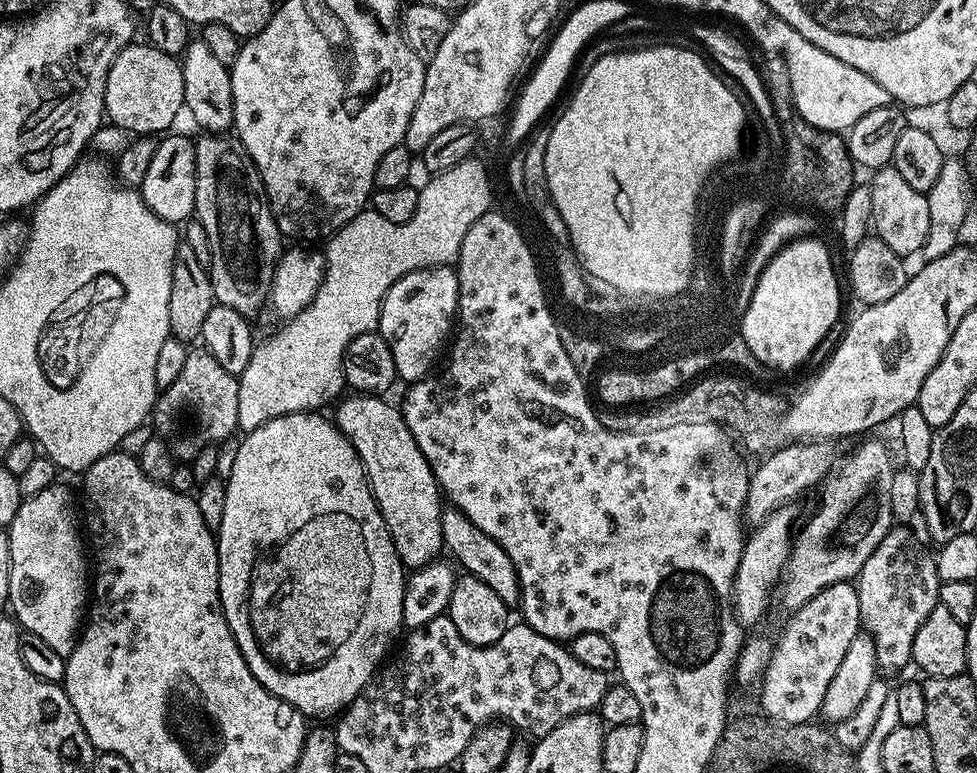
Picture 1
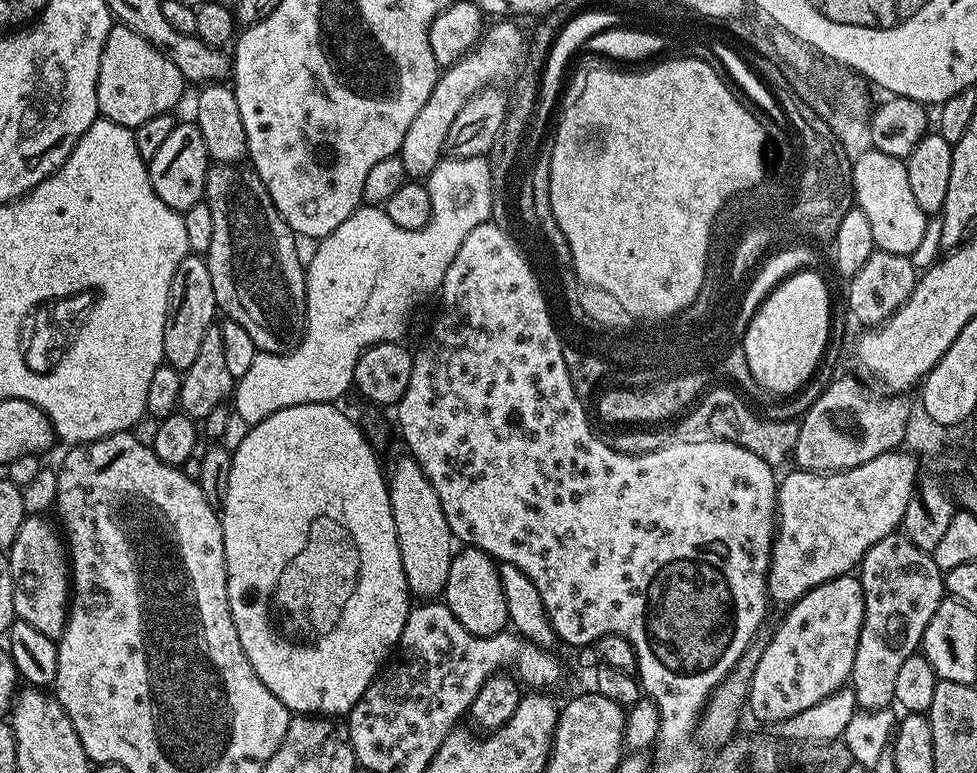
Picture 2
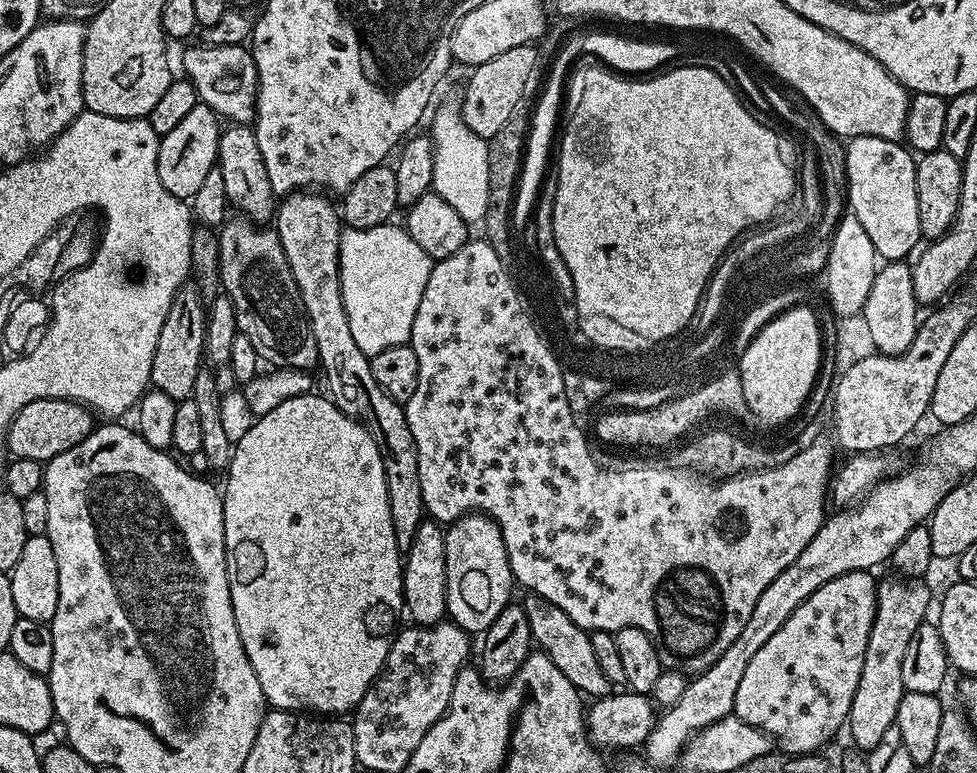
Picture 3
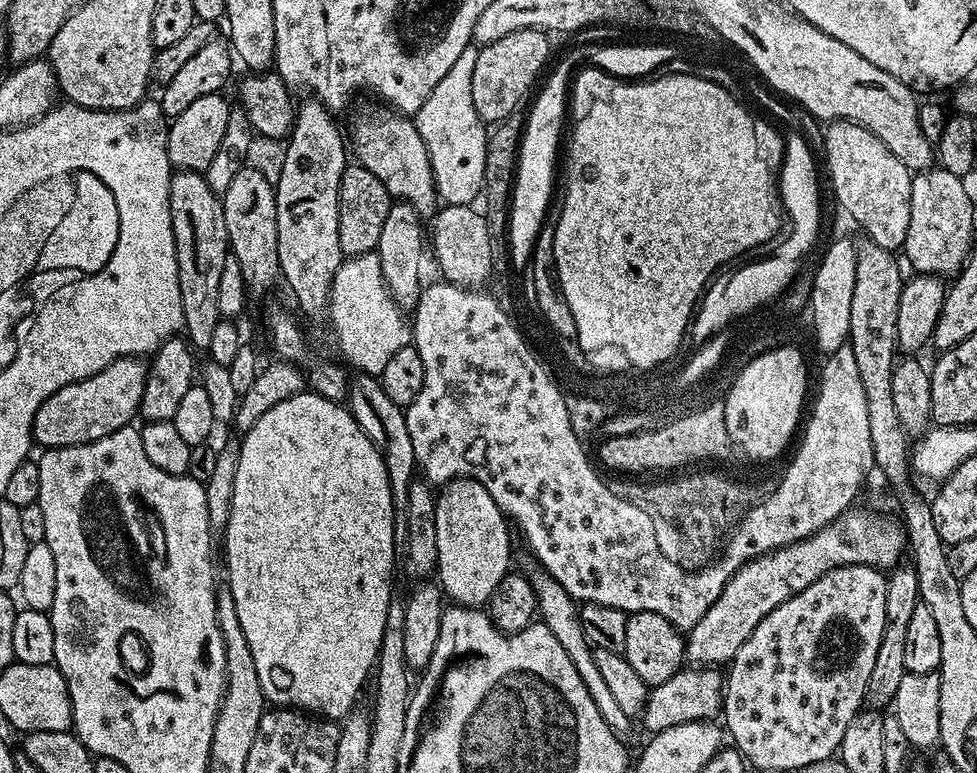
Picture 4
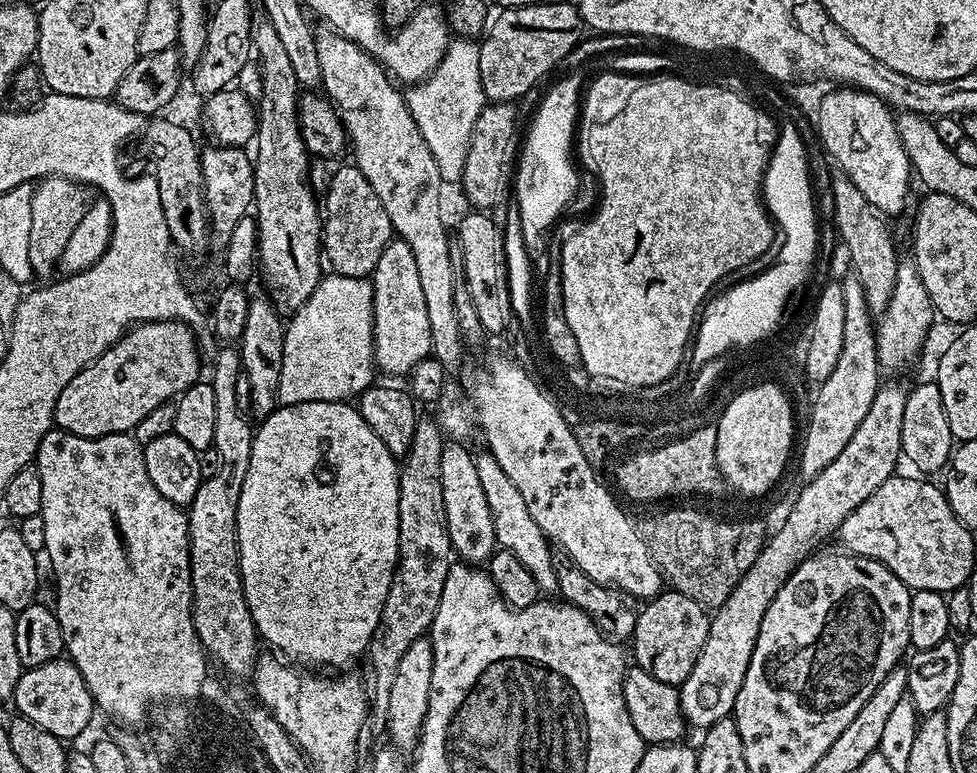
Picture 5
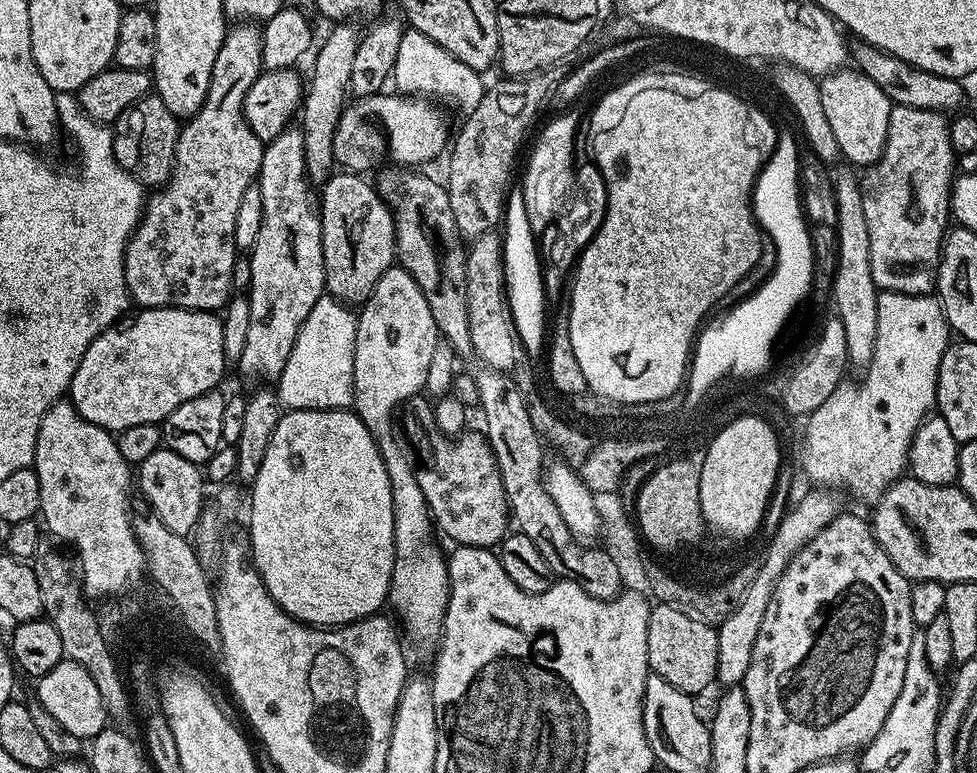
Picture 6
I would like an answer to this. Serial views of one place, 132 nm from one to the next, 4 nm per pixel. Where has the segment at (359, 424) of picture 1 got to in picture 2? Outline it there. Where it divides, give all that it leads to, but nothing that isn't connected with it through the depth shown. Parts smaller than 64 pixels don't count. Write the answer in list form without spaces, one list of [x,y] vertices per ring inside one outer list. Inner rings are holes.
[[[403,454],[396,460],[392,472],[387,473],[390,510],[394,514],[394,526],[398,534],[398,550],[402,554],[402,570],[406,574],[408,591],[413,597],[428,602],[443,593],[450,578],[450,562],[454,555],[454,537],[442,514],[442,502],[430,486],[430,478],[418,466],[410,454]]]

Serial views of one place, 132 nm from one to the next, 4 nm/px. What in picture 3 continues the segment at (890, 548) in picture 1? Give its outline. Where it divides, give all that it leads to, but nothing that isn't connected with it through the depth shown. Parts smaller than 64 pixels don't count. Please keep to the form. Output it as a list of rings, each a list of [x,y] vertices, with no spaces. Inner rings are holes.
[[[916,578],[881,579],[876,586],[876,617],[866,642],[866,658],[862,662],[862,678],[858,678],[858,690],[848,711],[846,732],[852,735],[857,749],[867,750],[878,746],[893,731],[898,702],[905,691],[902,686],[902,658],[906,658],[906,646],[920,624],[925,623],[932,592]]]

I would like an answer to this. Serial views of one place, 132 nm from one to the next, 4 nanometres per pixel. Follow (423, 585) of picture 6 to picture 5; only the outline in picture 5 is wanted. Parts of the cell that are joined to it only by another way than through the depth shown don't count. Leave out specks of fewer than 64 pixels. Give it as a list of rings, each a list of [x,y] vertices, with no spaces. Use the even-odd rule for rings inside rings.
[[[401,238],[382,250],[382,258],[378,258],[378,266],[370,277],[372,281],[372,297],[374,298],[374,358],[376,367],[381,373],[389,372],[392,376],[411,373],[418,362],[429,359],[433,355],[429,315],[426,310],[425,295],[422,294],[421,280],[418,278],[417,263],[414,262],[413,251]]]

